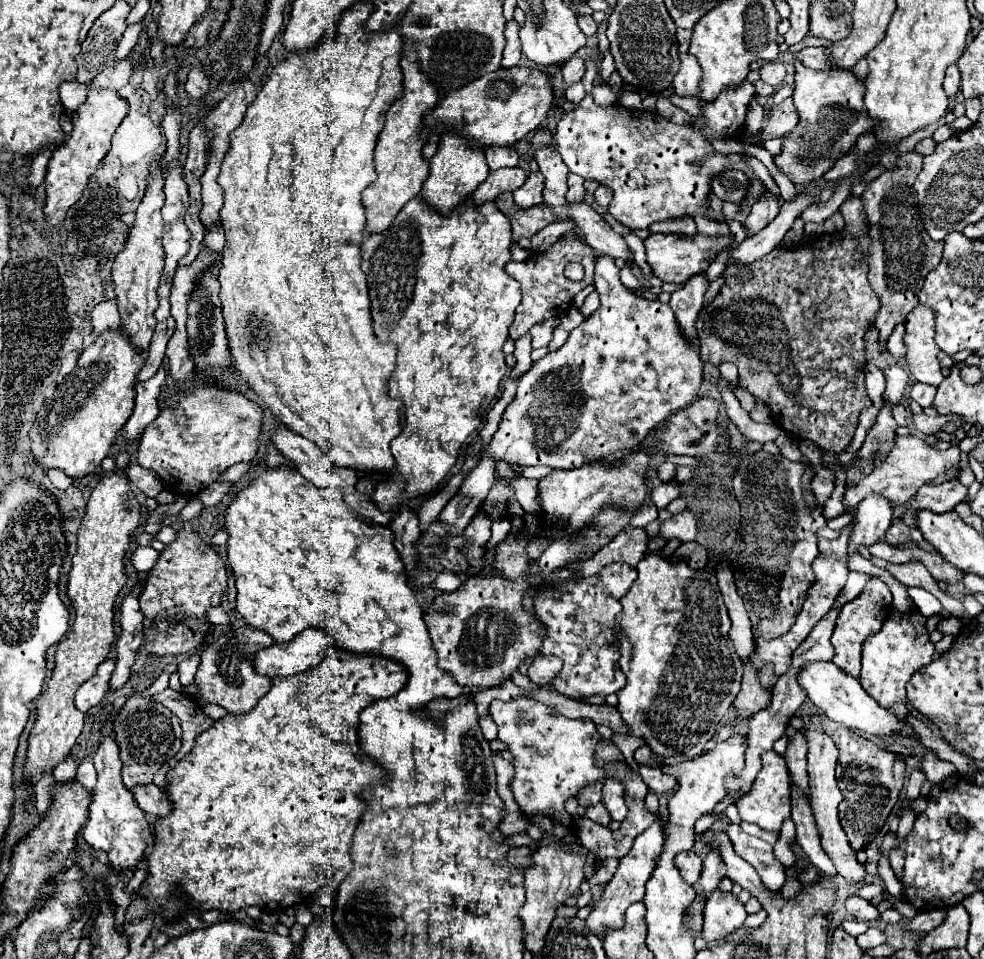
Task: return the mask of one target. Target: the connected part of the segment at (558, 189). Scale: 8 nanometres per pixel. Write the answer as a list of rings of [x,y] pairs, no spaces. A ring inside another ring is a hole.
[[[553,145],[541,147],[535,151],[535,161],[539,163],[541,173],[545,175],[545,189],[543,189],[543,201],[551,207],[565,205],[565,193],[567,193],[567,175],[569,169],[565,167],[561,155]]]

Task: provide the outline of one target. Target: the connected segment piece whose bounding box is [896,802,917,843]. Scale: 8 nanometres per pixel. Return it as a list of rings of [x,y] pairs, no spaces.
[[[910,802],[906,809],[904,810],[900,818],[899,827],[896,831],[899,843],[903,841],[903,839],[901,838],[905,838],[911,832],[917,817],[917,815],[911,809],[911,803],[912,802]]]

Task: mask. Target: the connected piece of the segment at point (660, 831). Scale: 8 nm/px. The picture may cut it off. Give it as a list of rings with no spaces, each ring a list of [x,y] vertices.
[[[655,819],[641,835],[635,837],[633,841],[633,847],[631,851],[619,861],[619,867],[617,867],[617,873],[615,877],[607,883],[605,887],[605,895],[603,895],[603,901],[595,907],[595,911],[585,919],[587,927],[597,935],[597,937],[603,937],[605,929],[603,927],[621,927],[621,923],[625,923],[623,915],[627,911],[627,907],[635,901],[641,901],[645,897],[645,883],[651,879],[655,867],[657,867],[657,859],[661,855],[661,851],[665,849],[665,841],[667,841],[667,835],[665,835],[665,823],[663,819]]]

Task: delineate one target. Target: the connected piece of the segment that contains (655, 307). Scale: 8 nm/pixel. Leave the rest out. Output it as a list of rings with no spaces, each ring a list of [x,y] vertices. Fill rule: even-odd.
[[[599,255],[595,259],[595,289],[599,291],[601,307],[569,333],[563,347],[533,363],[519,379],[515,399],[507,405],[485,455],[481,455],[459,493],[441,511],[439,519],[445,519],[453,531],[463,531],[471,523],[489,489],[497,483],[499,475],[495,459],[519,467],[547,465],[551,469],[577,469],[595,459],[599,461],[605,455],[613,455],[619,449],[635,449],[657,423],[697,399],[703,383],[703,361],[699,347],[683,335],[673,309],[669,309],[667,303],[647,301],[645,297],[627,291],[619,281],[619,267],[609,255]]]

